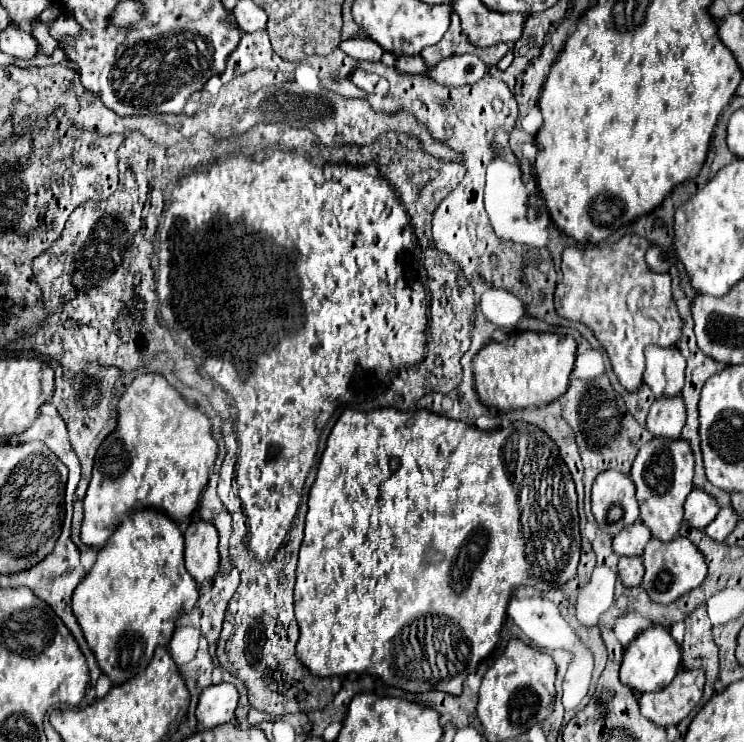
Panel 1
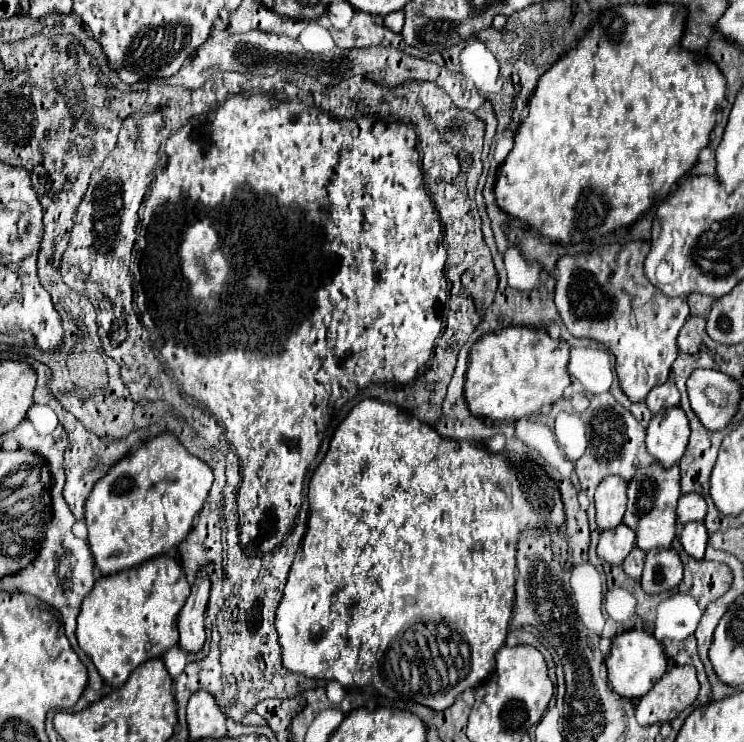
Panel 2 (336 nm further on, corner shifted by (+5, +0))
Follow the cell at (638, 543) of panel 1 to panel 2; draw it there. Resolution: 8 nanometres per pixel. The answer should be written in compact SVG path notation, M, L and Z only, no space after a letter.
M620 524L614 530L602 532L598 542L598 558L608 564L622 564L630 550L636 546L636 534L626 524Z

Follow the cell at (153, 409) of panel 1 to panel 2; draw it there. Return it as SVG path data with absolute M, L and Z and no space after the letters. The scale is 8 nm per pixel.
M164 432L144 442L134 452L110 466L110 470L94 484L84 504L84 522L88 526L88 544L100 574L116 574L134 568L154 556L176 552L178 544L188 536L194 516L202 510L212 486L212 470L206 462L192 456L172 432Z

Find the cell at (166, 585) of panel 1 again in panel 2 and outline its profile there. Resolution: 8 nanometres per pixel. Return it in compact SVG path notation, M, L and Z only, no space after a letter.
M166 554L146 560L138 568L130 568L126 572L102 576L96 580L92 592L84 598L80 614L78 614L78 628L76 628L76 638L80 648L92 658L98 674L102 680L112 686L120 688L130 672L138 668L142 662L162 656L170 646L178 644L178 630L176 630L176 618L180 608L184 606L186 598L190 594L190 584L186 580L186 574L176 558L170 558Z

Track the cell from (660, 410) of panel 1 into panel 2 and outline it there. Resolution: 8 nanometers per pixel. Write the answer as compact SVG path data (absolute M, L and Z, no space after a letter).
M670 406L652 416L646 428L646 448L652 458L670 468L682 458L688 436L690 428L686 414L680 406Z

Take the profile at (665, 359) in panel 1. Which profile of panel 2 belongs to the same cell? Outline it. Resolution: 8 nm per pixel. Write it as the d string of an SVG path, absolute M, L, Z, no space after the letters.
M672 378L664 384L658 384L646 398L646 406L650 408L652 414L662 410L664 406L678 406L678 402L680 402L680 396Z

